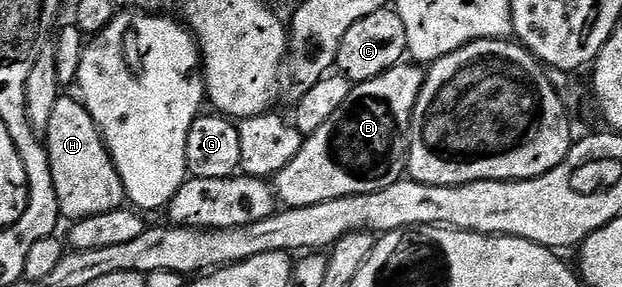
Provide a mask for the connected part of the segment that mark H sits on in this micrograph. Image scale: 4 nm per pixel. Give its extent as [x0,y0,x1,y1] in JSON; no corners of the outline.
[45,94,125,221]

